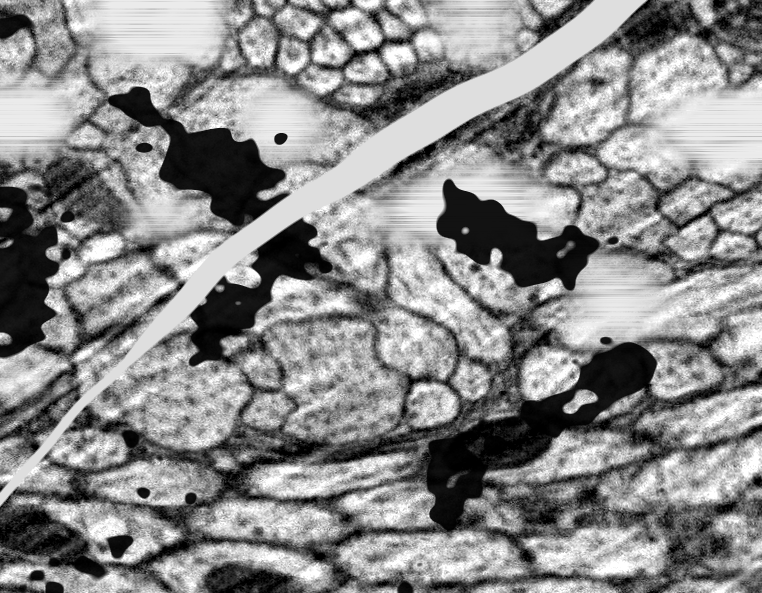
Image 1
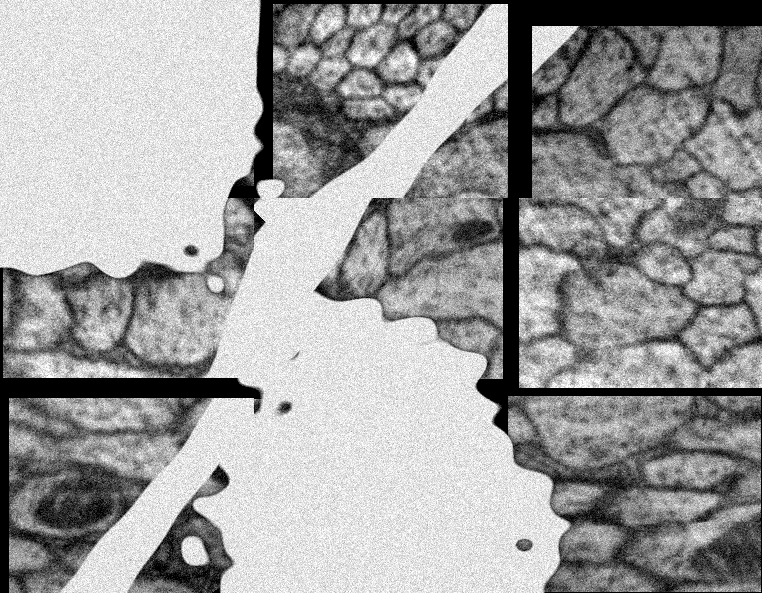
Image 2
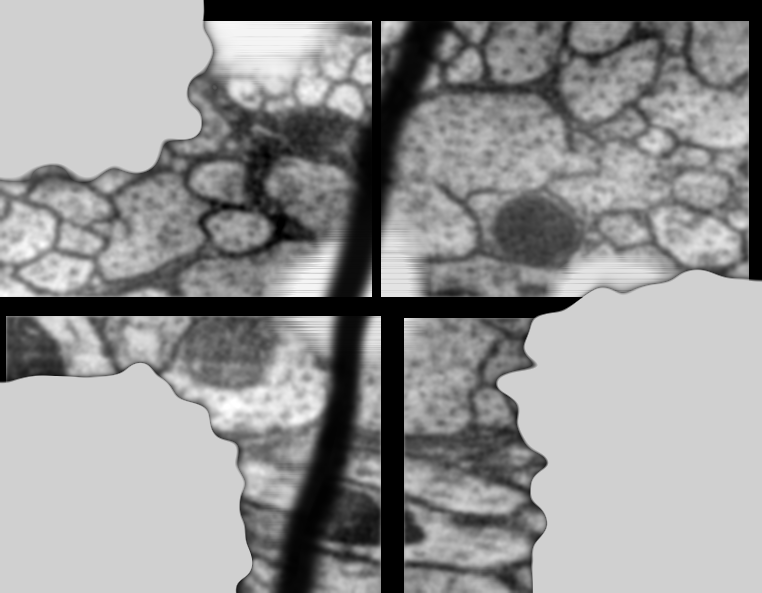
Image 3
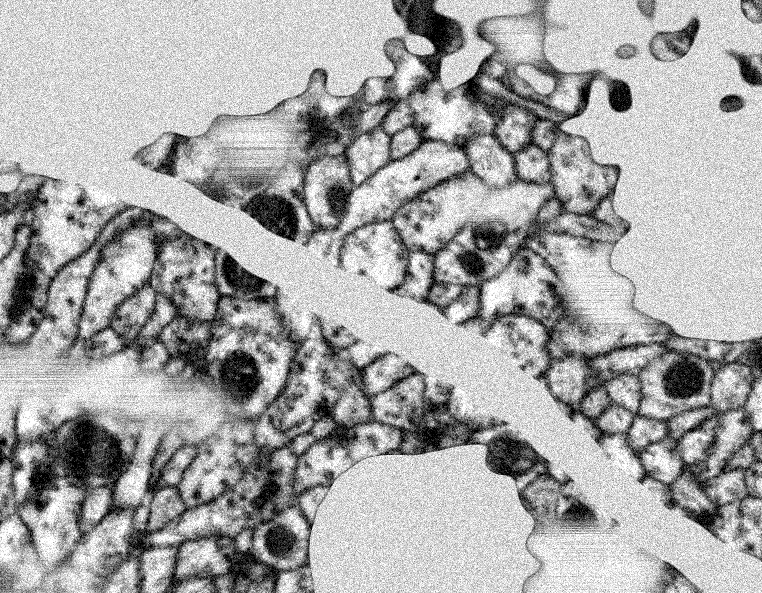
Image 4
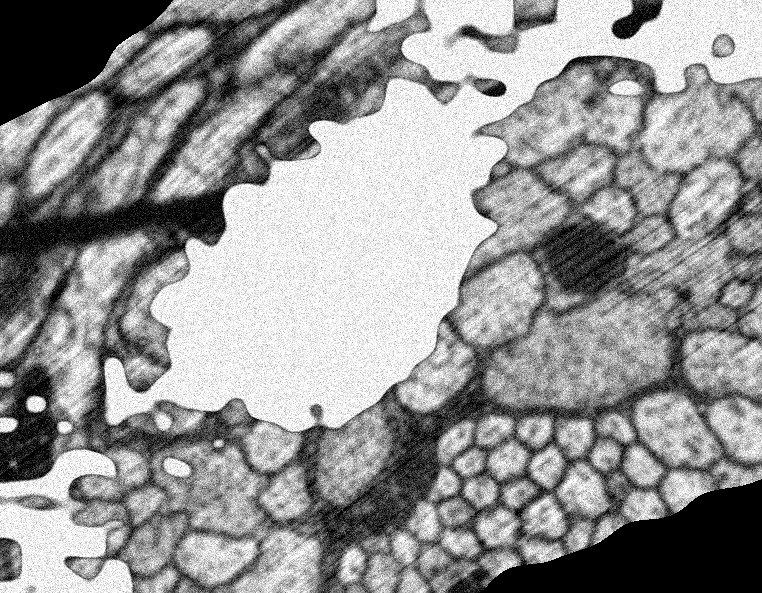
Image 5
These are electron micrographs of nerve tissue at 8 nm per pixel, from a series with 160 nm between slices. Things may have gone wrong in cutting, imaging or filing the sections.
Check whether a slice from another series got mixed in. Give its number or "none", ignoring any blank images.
4

